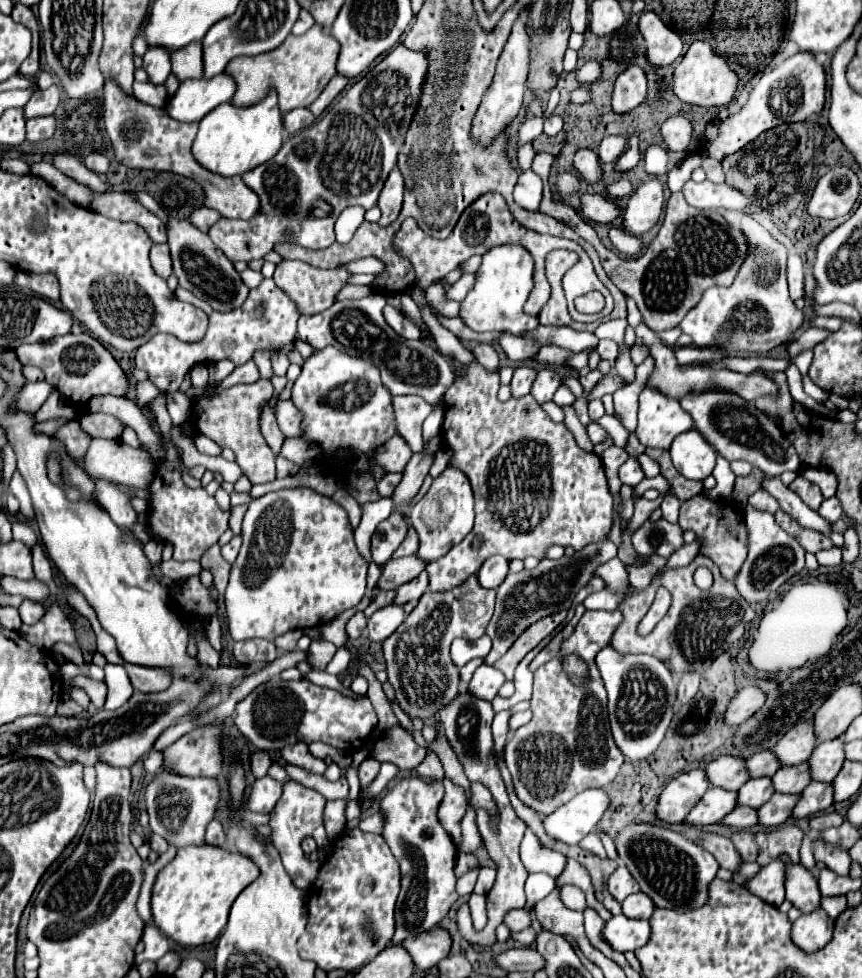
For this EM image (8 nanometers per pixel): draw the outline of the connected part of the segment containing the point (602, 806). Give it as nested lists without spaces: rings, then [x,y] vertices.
[[[587,789],[559,807],[555,813],[543,817],[543,825],[551,839],[567,845],[577,845],[597,827],[607,807],[609,799],[603,789]]]

